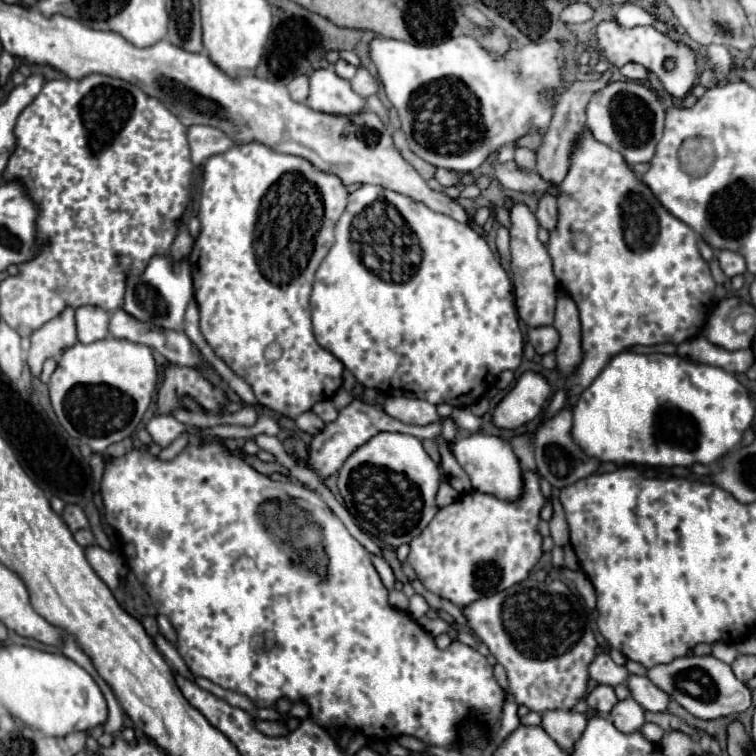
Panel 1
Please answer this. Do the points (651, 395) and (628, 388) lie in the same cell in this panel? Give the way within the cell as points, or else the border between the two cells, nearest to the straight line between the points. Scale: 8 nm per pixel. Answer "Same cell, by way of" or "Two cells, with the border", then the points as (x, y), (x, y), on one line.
Same cell, by way of (639, 396)

